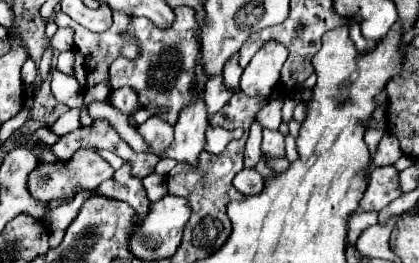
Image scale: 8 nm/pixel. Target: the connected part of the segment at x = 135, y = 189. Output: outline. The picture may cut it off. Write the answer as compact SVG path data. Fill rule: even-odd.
M124 164L110 180L100 184L100 194L112 196L114 200L128 202L138 216L146 216L150 210L150 200L146 196L146 190L142 186L142 178L136 178L130 174L130 164Z

